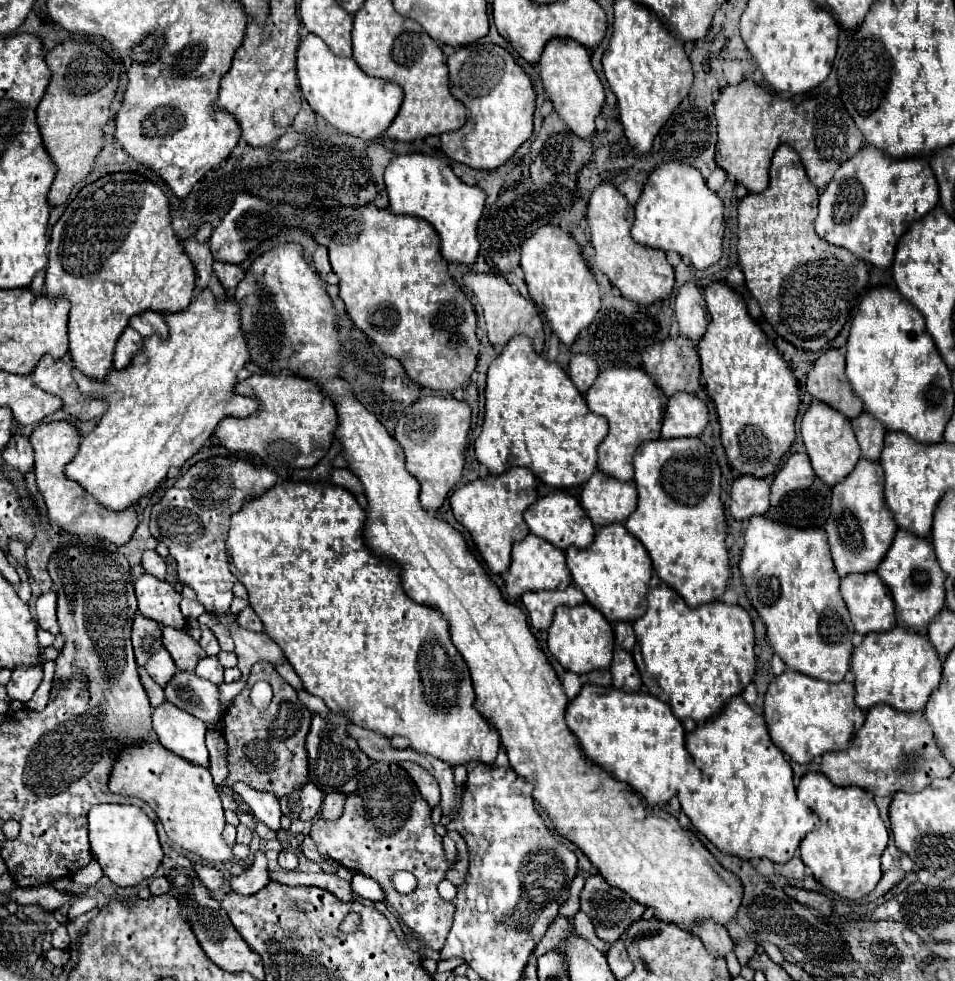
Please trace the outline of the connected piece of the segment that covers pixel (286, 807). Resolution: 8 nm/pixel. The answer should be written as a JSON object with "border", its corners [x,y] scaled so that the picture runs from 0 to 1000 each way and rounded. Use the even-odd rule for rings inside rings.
{"border":[[[307,807],[303,813],[294,813],[294,828],[298,832],[303,832],[305,836],[311,836],[313,834],[313,828],[315,828],[313,807]]]}

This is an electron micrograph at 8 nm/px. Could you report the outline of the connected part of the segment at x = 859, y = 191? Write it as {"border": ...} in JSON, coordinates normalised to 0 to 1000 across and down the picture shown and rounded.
{"border":[[[904,149],[899,157],[879,169],[868,190],[860,196],[853,236],[864,247],[887,253],[897,263],[927,275],[935,269],[937,251],[950,230],[981,208],[981,186],[971,159],[935,163],[914,149]]]}

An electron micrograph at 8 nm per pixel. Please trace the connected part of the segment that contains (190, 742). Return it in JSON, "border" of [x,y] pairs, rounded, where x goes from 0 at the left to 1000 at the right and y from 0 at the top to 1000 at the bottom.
{"border":[[[171,716],[160,724],[160,744],[177,767],[200,779],[219,781],[219,767],[215,762],[217,742],[208,732]]]}

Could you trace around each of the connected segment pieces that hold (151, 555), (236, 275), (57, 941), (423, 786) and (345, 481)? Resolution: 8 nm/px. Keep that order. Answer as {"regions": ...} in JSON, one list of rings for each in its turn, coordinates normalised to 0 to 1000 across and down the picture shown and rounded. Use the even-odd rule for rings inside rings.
{"regions":[[[[152,561],[150,563],[148,577],[152,579],[154,585],[158,585],[158,587],[162,587],[166,591],[173,591],[173,573],[171,573],[171,569],[162,561]]],[[[225,267],[223,269],[223,275],[225,275],[231,292],[236,294],[236,298],[238,300],[244,300],[246,292],[254,283],[254,273],[248,271],[248,269],[229,269],[229,267]]],[[[64,942],[58,950],[55,950],[55,964],[58,966],[70,966],[74,960],[72,960],[72,954],[70,954],[70,948],[68,944]]],[[[420,777],[420,781],[426,785],[426,789],[432,793],[432,797],[437,799],[443,815],[447,815],[447,820],[451,824],[455,824],[462,815],[462,809],[460,809],[460,799],[458,795],[447,787],[443,785],[439,779],[432,779],[432,777]]],[[[349,479],[345,485],[345,491],[349,495],[363,497],[368,504],[380,504],[380,495],[378,495],[376,487],[372,487],[372,483],[368,483],[363,479]]]]}

